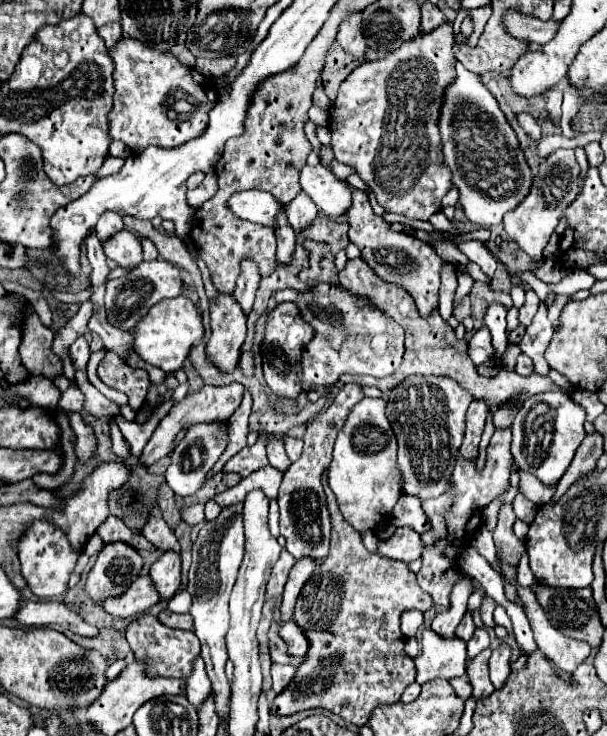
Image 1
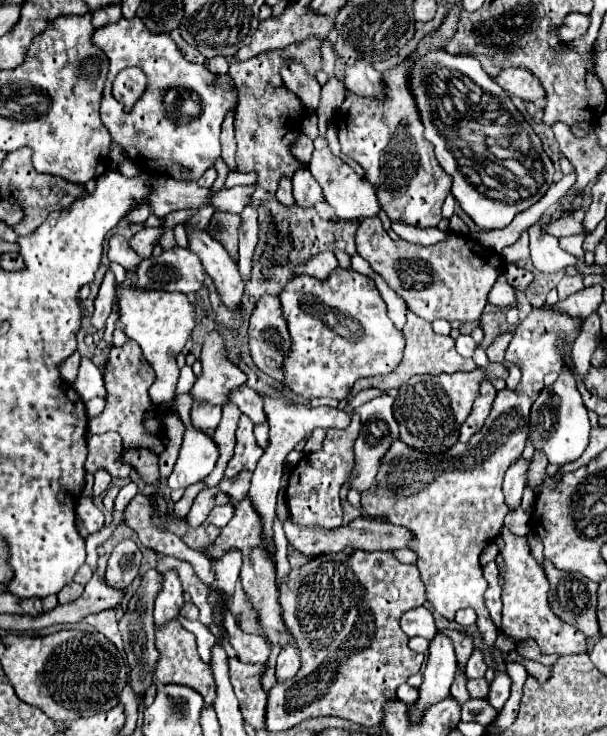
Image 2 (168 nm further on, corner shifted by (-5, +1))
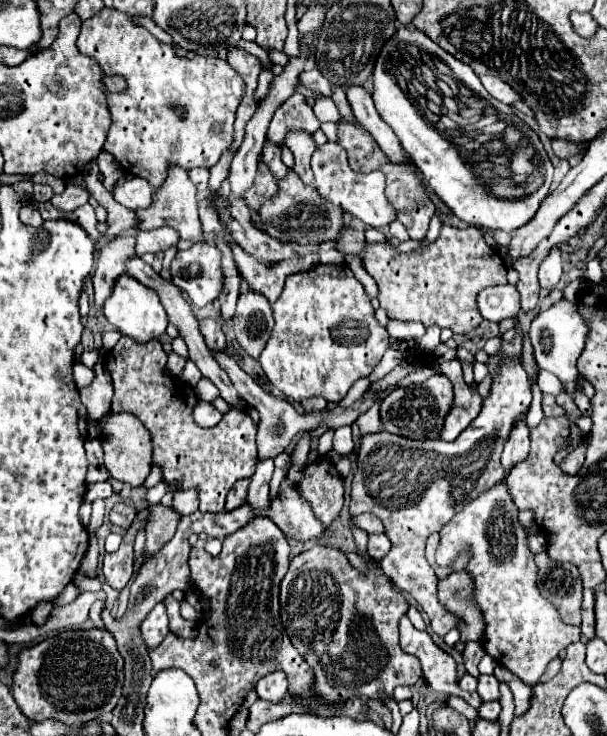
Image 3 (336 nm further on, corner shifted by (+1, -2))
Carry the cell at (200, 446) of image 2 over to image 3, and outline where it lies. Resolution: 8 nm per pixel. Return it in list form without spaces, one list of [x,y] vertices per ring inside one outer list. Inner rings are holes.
[[[160,481],[158,485],[154,485],[152,489],[148,489],[148,493],[146,493],[146,503],[148,503],[148,507],[154,507],[154,505],[158,505],[160,503],[160,499],[162,499],[162,495],[168,491],[168,487]]]

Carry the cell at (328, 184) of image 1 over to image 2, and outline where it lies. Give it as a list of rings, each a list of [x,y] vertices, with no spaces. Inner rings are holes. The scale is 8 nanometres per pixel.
[[[330,148],[314,150],[308,168],[310,168],[312,176],[316,178],[316,182],[322,186],[324,198],[334,208],[338,218],[342,218],[342,220],[356,220],[360,216],[366,218],[366,216],[376,216],[378,214],[380,204],[378,204],[378,198],[376,198],[376,188],[368,180],[358,176],[346,162],[342,162],[338,156],[334,156],[330,152]]]

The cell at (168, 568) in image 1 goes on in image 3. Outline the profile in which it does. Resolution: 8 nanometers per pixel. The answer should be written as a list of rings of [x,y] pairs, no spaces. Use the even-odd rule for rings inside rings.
[[[158,603],[158,605],[148,613],[148,617],[142,621],[140,633],[142,633],[142,639],[144,639],[144,643],[146,643],[148,649],[156,649],[156,647],[162,643],[162,639],[170,633],[166,609],[164,609],[162,603]]]

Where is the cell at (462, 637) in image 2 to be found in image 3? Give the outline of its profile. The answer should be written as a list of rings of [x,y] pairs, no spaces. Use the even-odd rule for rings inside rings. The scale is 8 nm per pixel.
[[[402,617],[400,621],[400,647],[406,653],[416,655],[420,659],[424,679],[436,693],[458,695],[476,709],[482,705],[482,699],[477,692],[462,691],[456,685],[456,671],[454,671],[456,661],[440,647],[436,647],[426,631],[414,629],[408,617]]]

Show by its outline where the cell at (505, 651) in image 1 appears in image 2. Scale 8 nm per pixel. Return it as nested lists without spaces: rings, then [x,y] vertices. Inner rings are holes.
[[[494,672],[494,680],[490,684],[490,692],[488,692],[488,700],[490,704],[496,708],[496,710],[502,710],[504,702],[508,700],[510,696],[510,686],[512,686],[512,680],[506,672]]]

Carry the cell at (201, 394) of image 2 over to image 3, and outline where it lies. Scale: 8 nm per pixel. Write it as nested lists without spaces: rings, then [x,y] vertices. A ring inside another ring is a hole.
[[[210,317],[202,319],[202,321],[200,321],[200,333],[204,335],[206,345],[208,345],[210,349],[216,349],[216,351],[226,349],[226,339],[224,339],[224,333],[222,333],[222,325],[220,325],[220,321],[210,319]]]

